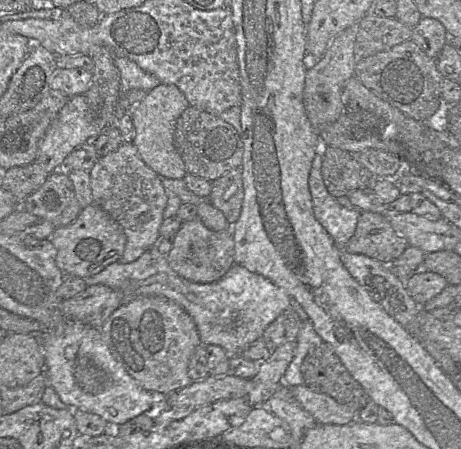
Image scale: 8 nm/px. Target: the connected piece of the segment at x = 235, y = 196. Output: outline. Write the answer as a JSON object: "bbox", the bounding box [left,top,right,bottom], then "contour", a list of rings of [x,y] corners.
{"bbox":[207,169,243,225],"contour":[[[232,169],[212,181],[211,192],[207,200],[224,214],[229,225],[233,225],[239,218],[243,201],[240,169]]]}

